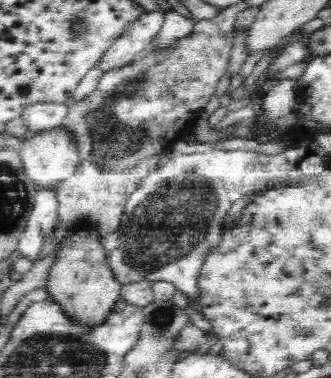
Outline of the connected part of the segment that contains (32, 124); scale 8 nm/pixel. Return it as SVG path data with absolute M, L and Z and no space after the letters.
M35 103L24 109L21 118L30 132L44 131L64 125L68 111L64 103Z

